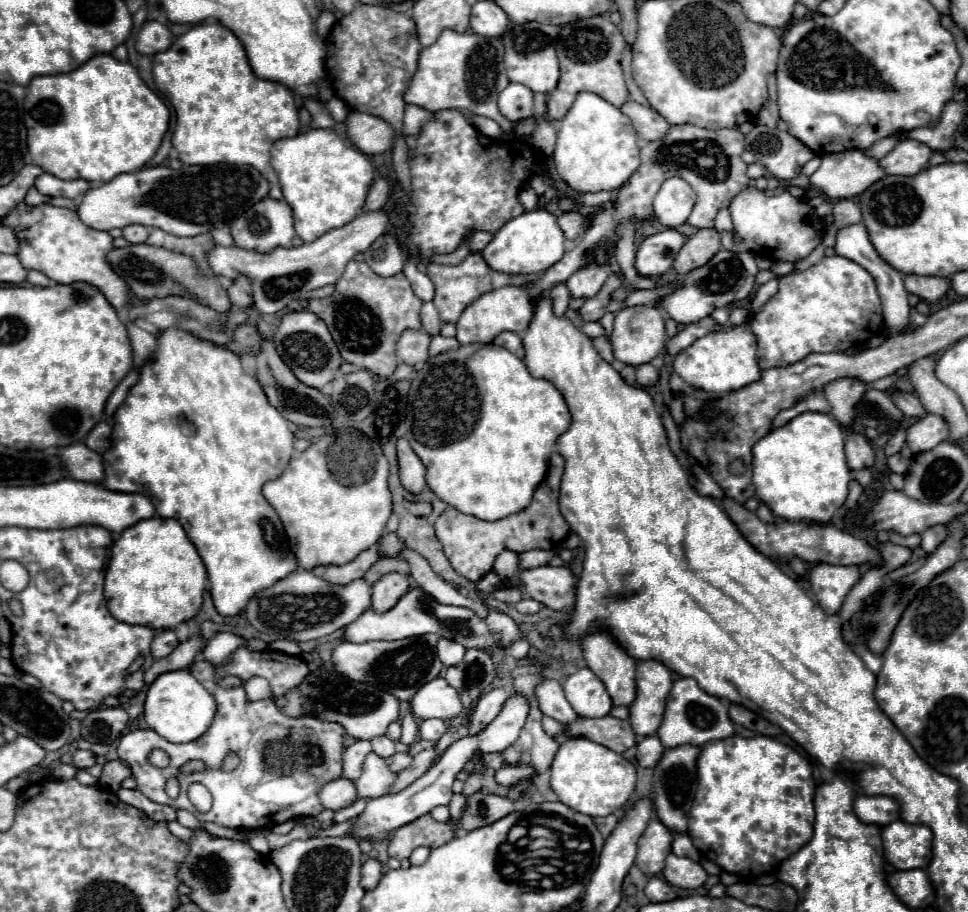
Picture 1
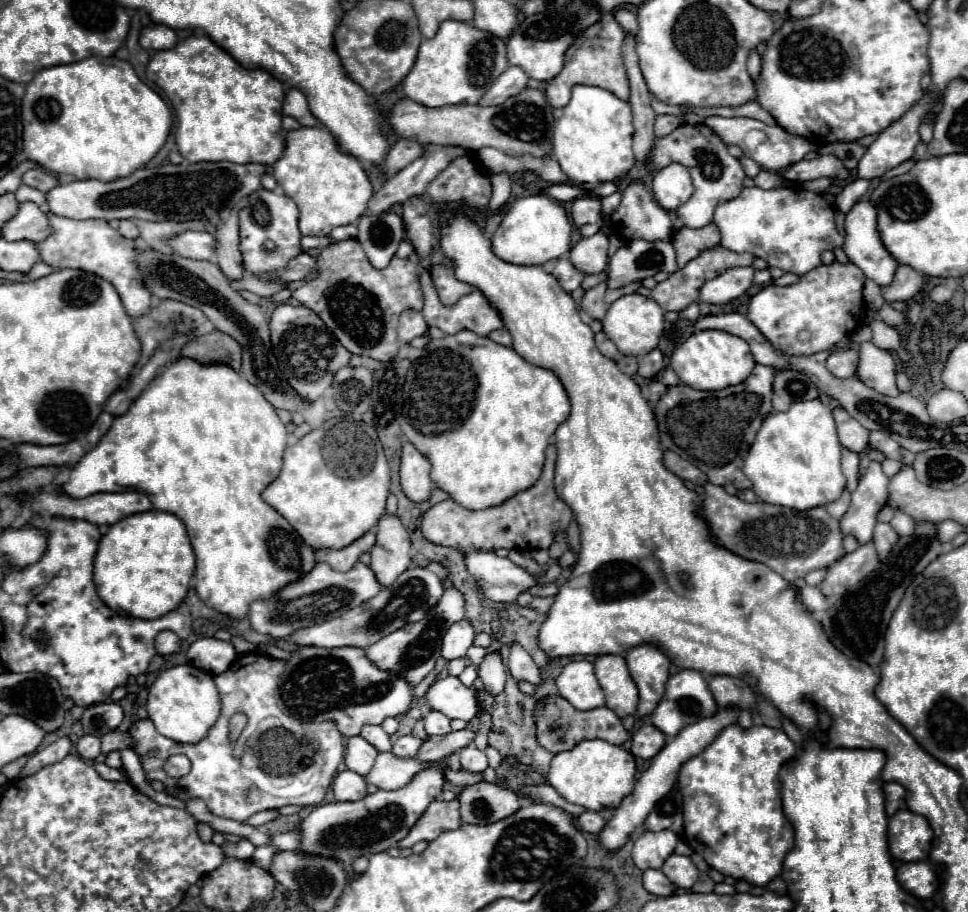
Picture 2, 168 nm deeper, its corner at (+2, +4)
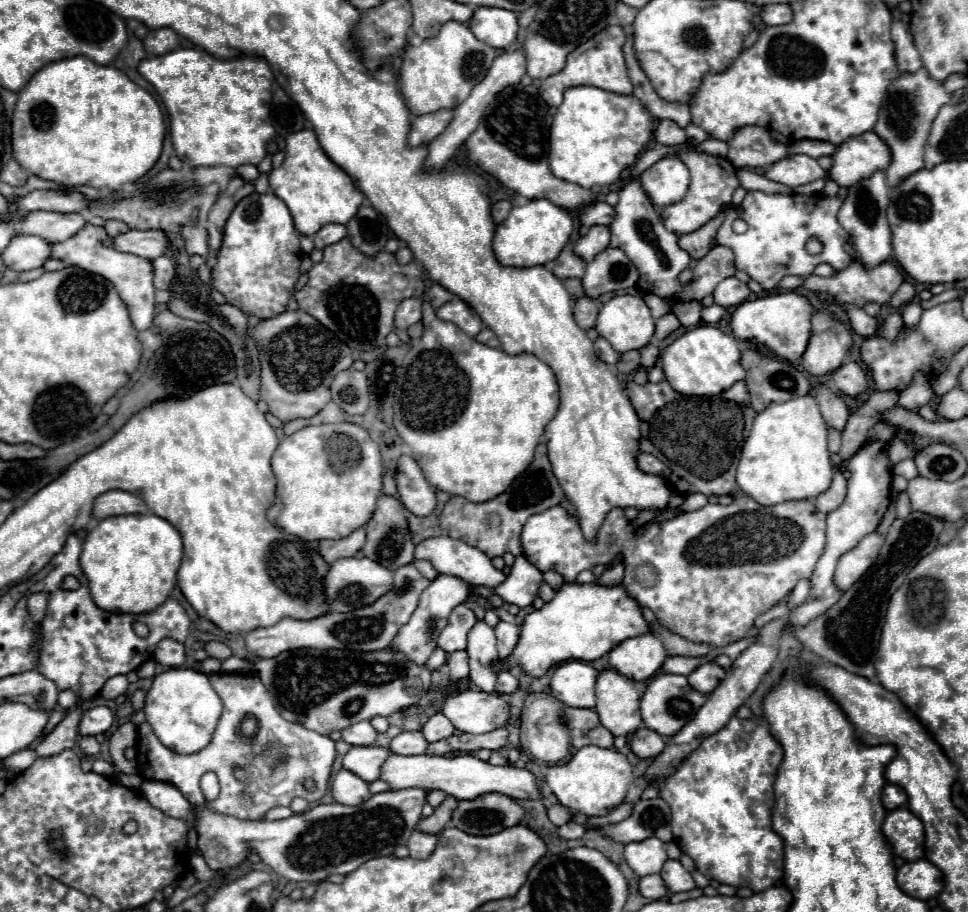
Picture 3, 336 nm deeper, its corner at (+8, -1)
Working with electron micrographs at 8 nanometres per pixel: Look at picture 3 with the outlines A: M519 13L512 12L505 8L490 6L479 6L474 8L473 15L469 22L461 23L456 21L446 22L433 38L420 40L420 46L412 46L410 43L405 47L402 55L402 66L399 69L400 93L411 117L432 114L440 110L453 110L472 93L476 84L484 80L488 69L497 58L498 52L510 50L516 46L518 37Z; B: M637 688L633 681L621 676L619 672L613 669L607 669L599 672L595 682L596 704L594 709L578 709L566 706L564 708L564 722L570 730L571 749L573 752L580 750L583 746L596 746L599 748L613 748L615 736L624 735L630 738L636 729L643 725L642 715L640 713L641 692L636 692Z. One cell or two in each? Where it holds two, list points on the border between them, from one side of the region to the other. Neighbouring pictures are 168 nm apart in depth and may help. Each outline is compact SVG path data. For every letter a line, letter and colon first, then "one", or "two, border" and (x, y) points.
A: two, border (467, 23), (469, 31), (477, 39), (499, 50)
B: two, border (594, 709), (599, 721), (614, 736)

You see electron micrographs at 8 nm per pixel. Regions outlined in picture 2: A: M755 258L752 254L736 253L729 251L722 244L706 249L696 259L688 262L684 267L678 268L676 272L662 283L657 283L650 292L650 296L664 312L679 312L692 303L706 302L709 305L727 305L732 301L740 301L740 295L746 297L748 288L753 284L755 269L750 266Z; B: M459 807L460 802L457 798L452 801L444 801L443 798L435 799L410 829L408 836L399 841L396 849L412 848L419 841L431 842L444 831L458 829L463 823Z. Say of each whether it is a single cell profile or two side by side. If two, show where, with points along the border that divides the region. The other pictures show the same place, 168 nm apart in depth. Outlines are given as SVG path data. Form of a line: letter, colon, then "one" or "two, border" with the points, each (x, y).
A: two, border (749, 266), (730, 267), (707, 280), (699, 289), (699, 301)
B: one

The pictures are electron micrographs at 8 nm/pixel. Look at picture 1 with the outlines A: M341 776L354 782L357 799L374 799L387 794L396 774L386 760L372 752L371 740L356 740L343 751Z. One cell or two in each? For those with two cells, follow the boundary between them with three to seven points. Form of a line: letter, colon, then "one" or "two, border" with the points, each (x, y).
A: two, border (371, 751), (364, 758), (361, 771), (355, 781)

